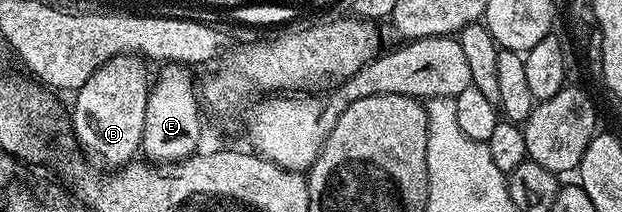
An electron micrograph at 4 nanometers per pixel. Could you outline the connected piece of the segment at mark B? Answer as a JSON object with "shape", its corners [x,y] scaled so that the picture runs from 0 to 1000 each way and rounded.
{"shape":[[[190,255],[151,330],[137,401],[121,434],[111,585],[138,750],[154,788],[186,797],[212,759],[225,712],[235,476],[240,467],[240,354],[225,259]]]}

